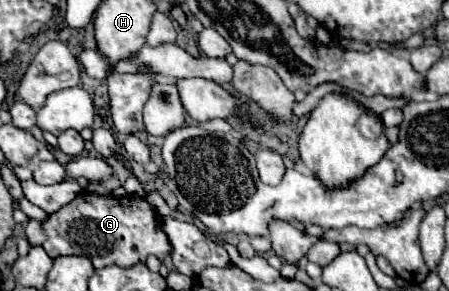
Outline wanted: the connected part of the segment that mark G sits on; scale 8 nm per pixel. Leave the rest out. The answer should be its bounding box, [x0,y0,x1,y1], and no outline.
[43,192,171,268]

